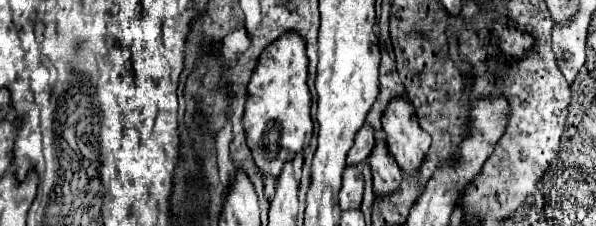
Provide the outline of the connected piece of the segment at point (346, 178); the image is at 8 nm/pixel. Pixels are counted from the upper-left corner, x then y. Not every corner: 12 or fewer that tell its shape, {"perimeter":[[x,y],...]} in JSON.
{"perimeter":[[361,166],[343,172],[339,194],[341,210],[361,206],[363,176]]}

